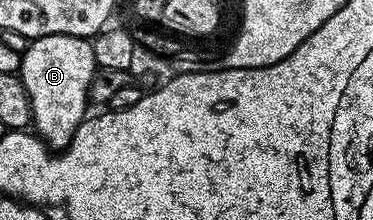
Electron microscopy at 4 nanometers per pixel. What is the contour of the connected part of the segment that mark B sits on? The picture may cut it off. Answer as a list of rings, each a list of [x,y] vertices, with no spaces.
[[[51,33],[41,35],[44,35],[41,39],[36,39],[28,48],[23,48],[18,74],[30,97],[31,126],[35,134],[53,152],[59,153],[70,146],[74,133],[89,114],[88,90],[98,66],[93,44],[85,36]]]

